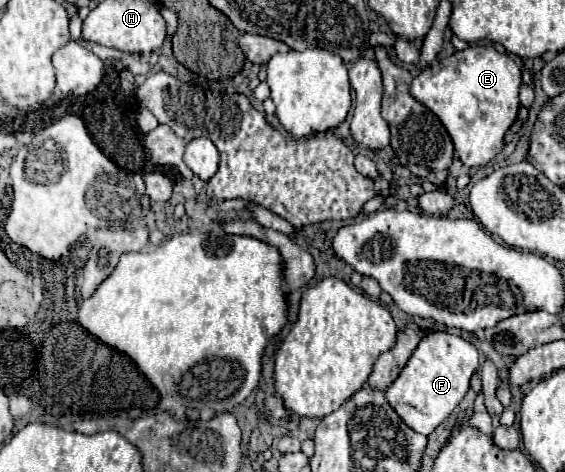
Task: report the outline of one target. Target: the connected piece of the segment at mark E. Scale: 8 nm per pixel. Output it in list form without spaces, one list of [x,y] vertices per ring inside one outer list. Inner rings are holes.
[[[472,45],[424,69],[418,77],[414,77],[410,93],[416,101],[428,107],[442,121],[448,135],[452,137],[458,159],[466,167],[480,167],[492,161],[504,149],[504,135],[514,123],[520,109],[520,85],[522,85],[520,67],[506,53],[498,53],[492,45]]]

